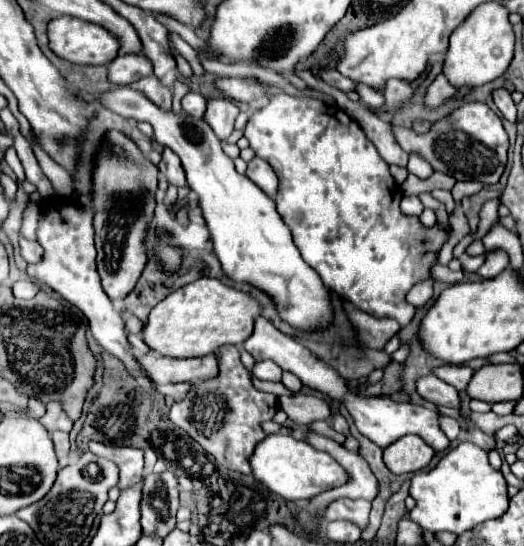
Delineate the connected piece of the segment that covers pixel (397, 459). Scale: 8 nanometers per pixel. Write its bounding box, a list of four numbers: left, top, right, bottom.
[384,434,434,474]

